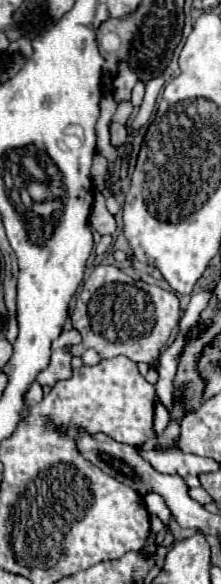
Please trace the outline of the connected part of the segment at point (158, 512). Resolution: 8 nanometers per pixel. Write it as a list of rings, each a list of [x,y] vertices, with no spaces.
[[[147,491],[147,495],[143,497],[145,499],[145,505],[147,505],[147,511],[155,517],[159,517],[163,521],[165,527],[169,527],[169,523],[173,521],[173,513],[169,511],[169,507],[165,505],[165,499],[155,493],[155,491]]]

